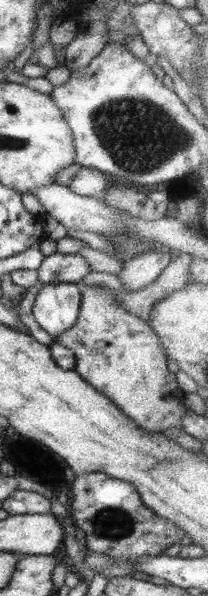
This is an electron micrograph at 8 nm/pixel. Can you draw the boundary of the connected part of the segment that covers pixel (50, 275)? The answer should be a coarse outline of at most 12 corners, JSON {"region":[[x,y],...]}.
{"region":[[54,253],[36,271],[39,284],[78,284],[92,269],[80,254]]}

